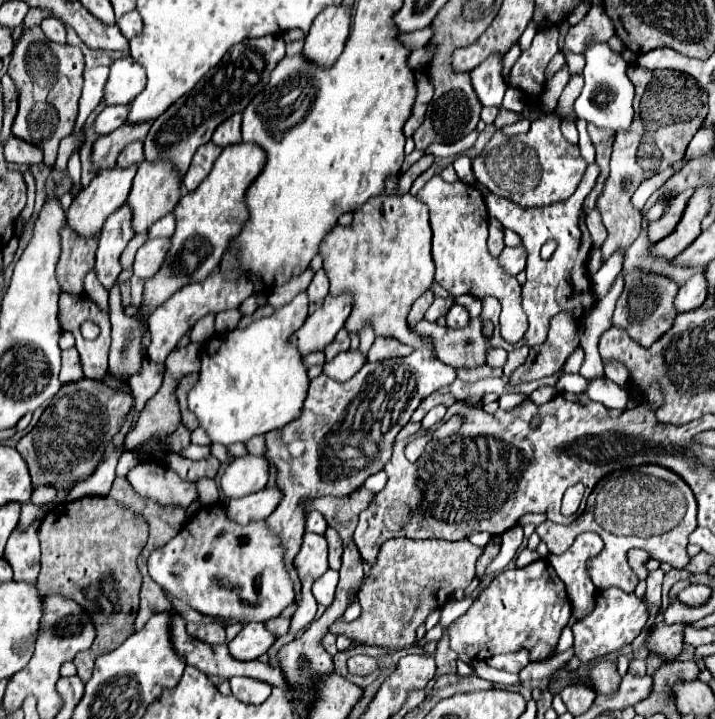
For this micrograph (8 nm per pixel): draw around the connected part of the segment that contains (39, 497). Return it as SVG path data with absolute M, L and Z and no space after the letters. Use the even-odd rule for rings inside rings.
M37 487L35 491L33 491L33 495L31 495L31 503L33 505L43 505L43 503L49 503L51 499L53 499L53 493L55 489L51 489L51 487Z

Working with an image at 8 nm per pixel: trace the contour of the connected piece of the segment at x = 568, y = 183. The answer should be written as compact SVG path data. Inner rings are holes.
M545 113L531 123L531 129L525 135L507 137L501 129L497 129L491 141L487 143L487 147L483 149L483 153L473 159L473 173L477 173L475 179L483 187L487 187L491 193L499 197L507 197L509 201L523 205L523 207L545 207L545 205L565 201L567 197L571 197L569 191L577 189L587 163L581 157L579 147L571 145L561 135L559 125L561 125L559 117L555 117L553 113Z

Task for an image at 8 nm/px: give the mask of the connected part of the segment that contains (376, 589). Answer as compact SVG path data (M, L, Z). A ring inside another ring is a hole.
M389 539L379 551L377 565L371 567L369 579L365 579L359 591L359 603L363 607L363 615L353 621L345 623L343 631L353 641L363 641L363 645L375 645L385 649L405 649L415 643L415 631L419 625L425 623L425 617L447 603L455 589L465 589L471 579L475 577L475 561L483 549L471 545L467 539L463 541L441 541L441 539Z

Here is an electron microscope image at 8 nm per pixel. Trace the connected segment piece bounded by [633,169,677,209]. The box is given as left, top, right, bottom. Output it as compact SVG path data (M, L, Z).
M667 169L667 171L661 171L661 173L653 175L649 181L643 181L643 183L639 185L639 189L635 191L635 195L633 195L633 207L635 207L635 209L643 209L645 201L647 201L671 175L675 175L675 173L677 173L677 169Z

